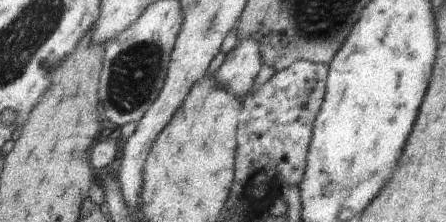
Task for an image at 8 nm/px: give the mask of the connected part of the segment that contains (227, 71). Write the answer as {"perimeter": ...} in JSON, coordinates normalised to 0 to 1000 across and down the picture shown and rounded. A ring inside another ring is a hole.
{"perimeter":[[[563,162],[536,171],[531,203],[507,248],[500,293],[484,320],[493,387],[540,441],[558,423],[572,347],[592,288],[587,207]]]}

